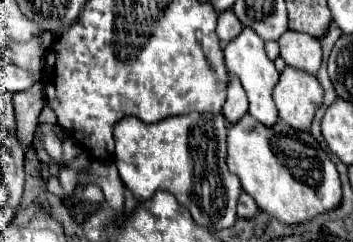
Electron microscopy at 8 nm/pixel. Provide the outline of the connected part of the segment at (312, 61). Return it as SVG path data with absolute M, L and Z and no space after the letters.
M288 30L280 36L278 42L280 42L280 56L286 60L288 66L304 70L308 74L318 72L322 64L322 48L318 38Z

